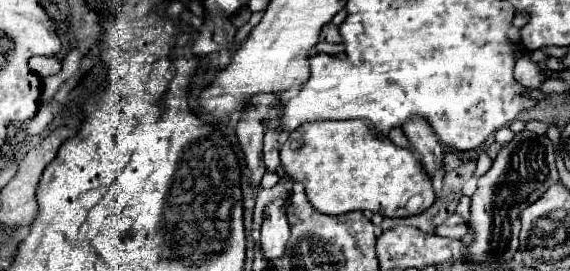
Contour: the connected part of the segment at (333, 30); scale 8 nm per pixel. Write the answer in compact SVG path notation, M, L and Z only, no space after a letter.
M329 22L329 24L323 26L323 30L321 30L321 40L325 40L325 42L333 42L333 44L341 42L339 30L337 30L337 26L335 26L333 22Z

